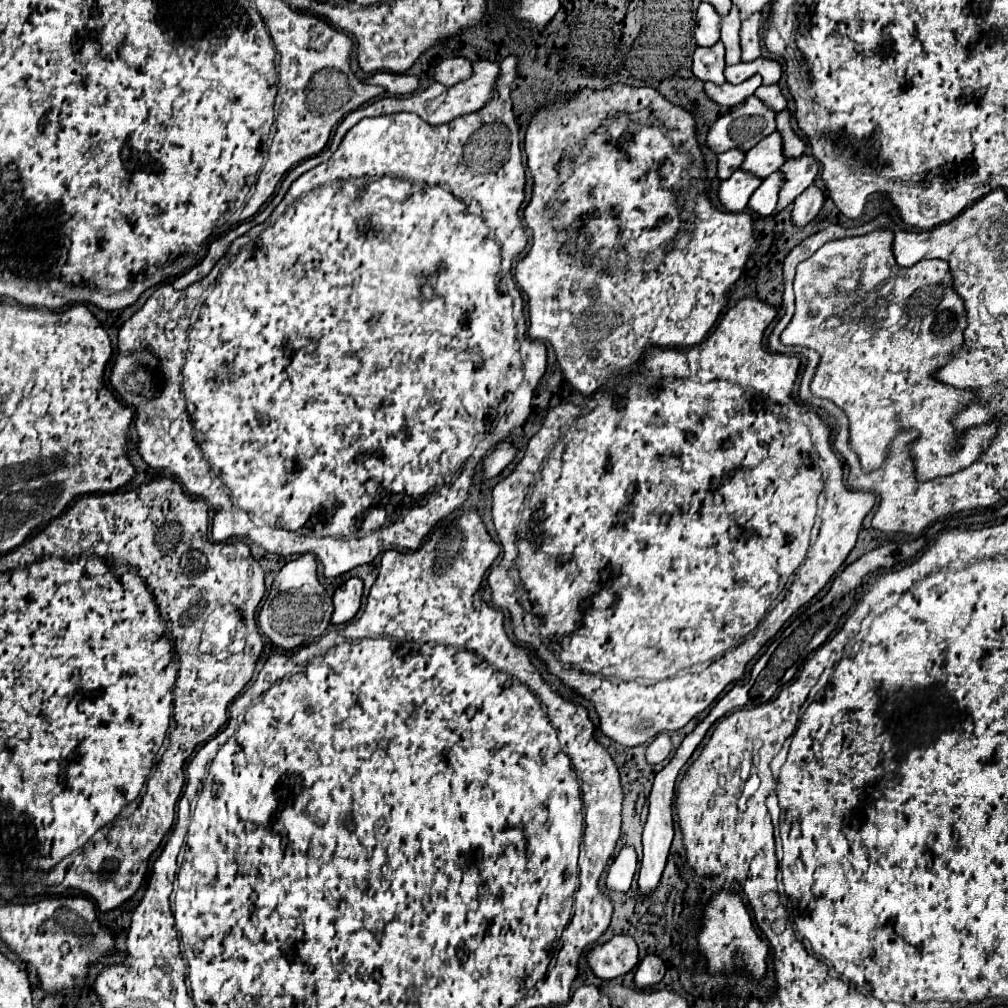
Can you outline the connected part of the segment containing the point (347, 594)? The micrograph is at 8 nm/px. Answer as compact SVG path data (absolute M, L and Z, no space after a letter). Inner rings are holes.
M351 578L341 588L337 588L337 592L333 596L335 610L333 610L331 622L347 624L359 612L361 596L363 596L363 580L361 578Z

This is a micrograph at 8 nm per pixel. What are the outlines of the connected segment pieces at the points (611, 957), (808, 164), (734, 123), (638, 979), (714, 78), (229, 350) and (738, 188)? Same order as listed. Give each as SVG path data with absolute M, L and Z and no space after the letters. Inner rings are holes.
M613 936L609 942L589 950L587 962L601 980L613 980L635 968L637 944L631 936Z
M803 154L797 160L787 160L781 166L781 172L785 176L785 184L781 188L779 204L777 204L773 214L783 210L787 204L791 204L801 192L805 192L813 184L813 180L815 180L815 176L819 172L819 162L813 156Z
M751 96L749 102L745 100L711 126L707 146L715 152L731 148L751 150L771 132L775 132L775 112L765 108L765 102L757 100L757 96Z
M649 954L641 960L641 964L635 970L635 988L639 990L653 988L663 980L663 976L665 976L665 962L659 956Z
M721 42L713 46L699 46L693 54L693 74L701 80L709 80L715 84L725 84L725 48Z
M515 54L507 56L507 58L501 62L501 76L499 76L499 80L497 80L497 90L495 90L493 100L491 100L485 108L481 108L479 112L475 112L475 114L467 114L467 116L461 116L461 118L457 118L457 120L451 120L449 124L443 124L443 126L437 126L437 128L435 128L435 126L427 124L425 120L421 120L417 114L391 114L391 116L379 116L379 118L363 118L359 124L355 124L355 126L345 134L345 138L341 140L337 152L333 154L333 158L331 158L329 162L319 164L317 168L311 168L311 170L305 172L301 178L297 178L297 182L291 184L289 192L285 194L285 198L281 200L281 204L273 210L273 214L271 214L263 224L251 228L247 234L243 234L241 238L237 238L237 240L231 244L231 248L227 250L225 258L221 258L221 260L217 262L217 266L215 266L215 268L219 270L219 276L217 276L217 280L213 282L213 286L207 290L207 294L205 294L205 298L203 298L203 302L201 302L199 320L191 326L191 330L189 330L189 318L191 318L191 312L193 312L193 308L197 306L201 294L205 292L205 280L201 280L201 282L197 282L197 284L193 284L193 286L189 286L189 288L185 288L185 290L175 290L171 284L163 284L163 286L159 286L159 288L153 292L153 296L145 302L145 306L143 306L137 314L133 314L133 316L121 326L121 330L119 330L119 350L117 350L117 360L115 360L113 370L111 370L111 384L113 384L113 388L121 394L121 398L123 398L129 406L131 406L131 404L135 406L135 428L137 428L137 434L139 434L139 446L137 446L137 448L139 448L139 454L143 456L143 460L145 460L151 468L155 468L155 470L167 470L169 474L173 474L173 476L179 480L179 484L183 486L183 490L185 490L189 496L201 498L203 502L207 502L209 508L213 508L215 516L213 516L211 534L213 534L213 540L215 540L215 542L227 542L227 540L235 540L235 538L241 540L241 538L249 536L251 542L257 542L257 544L263 546L267 552L277 554L277 556L291 556L291 554L307 554L307 552L311 552L311 554L315 554L315 558L319 560L319 564L323 566L323 574L329 576L329 578L339 576L339 574L343 574L343 572L349 572L351 568L355 568L355 566L359 566L359 564L369 564L379 552L383 552L383 550L387 550L387 548L409 548L409 550L417 550L419 544L423 542L423 538L431 532L431 528L433 528L439 520L447 518L449 514L453 514L455 510L459 510L459 508L467 502L469 492L471 492L471 484L473 484L473 478L475 478L477 464L485 458L485 452L491 450L491 448L495 448L495 446L497 446L499 442L503 442L505 438L509 438L509 434L511 434L515 428L523 426L525 420L529 418L529 414L531 414L531 398L533 398L533 390L535 390L535 386L539 384L539 380L541 380L541 376L543 376L543 372L545 372L545 366L547 366L547 352L545 352L545 344L526 338L527 325L523 314L524 301L512 273L513 258L515 258L515 256L525 248L525 244L527 244L527 234L525 234L523 226L517 222L519 204L521 204L523 198L525 198L525 194L523 194L523 188L525 188L525 168L523 168L521 148L519 148L519 126L517 126L517 122L515 122L513 106L511 106L511 96L509 96L509 94L511 94L511 86L513 86L515 78L517 78L517 68L519 68L517 64L519 64L519 56L515 56ZM473 136L475 136L475 154L467 154L467 144L473 140ZM465 168L469 168L469 172L477 172L477 176L461 176L461 172L465 172ZM520 344L521 356L525 356L525 380L523 380L523 374L521 374L521 356L519 356ZM511 394L513 394L513 400L509 402L509 412L505 412L505 426L503 426L503 430L501 430L495 438L487 440L487 444L485 444L483 450L477 450L477 452L473 454L473 450L477 448L477 444L479 444L487 434L491 434L491 432L495 430L499 418L503 416L503 408L505 408L503 404L505 404L507 396L511 396ZM209 464L211 464L211 470L213 470L217 476L221 476L221 480L229 486L231 496L235 498L237 504L233 504L233 498L229 496L227 486L225 486L217 476L213 476L213 472L209 472ZM247 512L253 514L255 518L263 520L267 526L265 526L265 524L263 524L263 526L257 526L257 524L249 518ZM329 530L331 530L331 536L345 536L345 540L323 540L325 532L329 532Z
M737 170L729 180L721 184L719 200L727 210L743 212L747 208L751 194L761 186L761 182L763 180L757 180L757 176L749 176L749 172Z

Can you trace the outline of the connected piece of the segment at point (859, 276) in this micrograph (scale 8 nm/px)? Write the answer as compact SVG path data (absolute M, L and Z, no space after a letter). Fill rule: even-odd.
M879 228L865 236L827 242L811 258L801 262L793 282L795 316L785 332L781 332L781 342L811 348L821 356L809 390L813 396L827 398L845 412L849 420L849 444L859 456L863 472L873 472L885 462L889 444L897 432L917 430L919 438L911 442L909 452L915 464L917 480L923 482L949 476L971 466L977 456L985 452L989 442L995 440L997 430L1003 424L1003 416L997 416L987 424L971 426L963 434L957 434L953 418L969 408L969 404L975 400L975 392L943 384L935 378L935 372L963 348L963 332L967 328L965 304L953 288L953 276L945 260L923 260L915 266L901 268L893 256L893 238L895 236L891 228ZM869 304L882 304L884 316L870 327L863 328L862 342L851 342L843 332L843 324L853 318L863 320L867 316Z

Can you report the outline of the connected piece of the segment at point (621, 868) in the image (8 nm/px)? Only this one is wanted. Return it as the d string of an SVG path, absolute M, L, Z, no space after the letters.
M625 846L609 866L605 886L611 892L627 892L637 870L637 854L633 848Z

